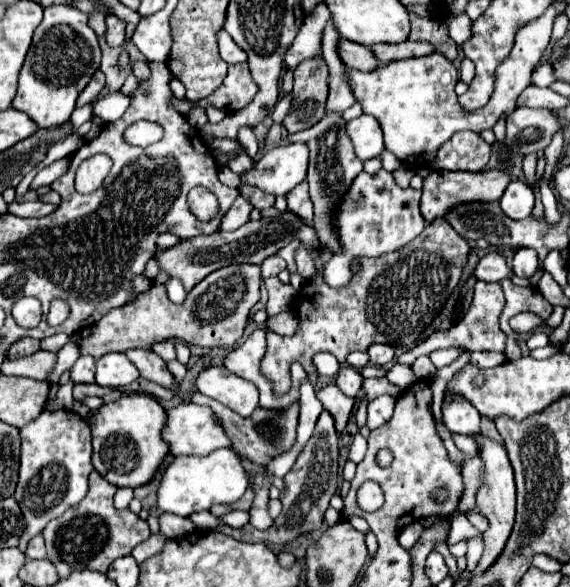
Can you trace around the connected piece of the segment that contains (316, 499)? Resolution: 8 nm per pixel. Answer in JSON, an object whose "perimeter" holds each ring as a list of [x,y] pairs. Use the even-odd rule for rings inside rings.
{"perimeter":[[[322,411],[322,415],[316,421],[312,437],[304,445],[294,467],[284,477],[286,493],[280,495],[282,513],[274,521],[274,527],[268,529],[268,531],[258,531],[258,529],[252,529],[250,525],[244,525],[240,529],[218,527],[216,531],[232,535],[234,539],[240,539],[240,541],[252,541],[252,543],[264,541],[268,545],[278,545],[278,543],[290,543],[304,533],[320,529],[320,525],[324,521],[324,513],[328,509],[328,503],[338,489],[336,487],[336,471],[338,471],[338,433],[334,429],[332,415],[328,411]]]}

